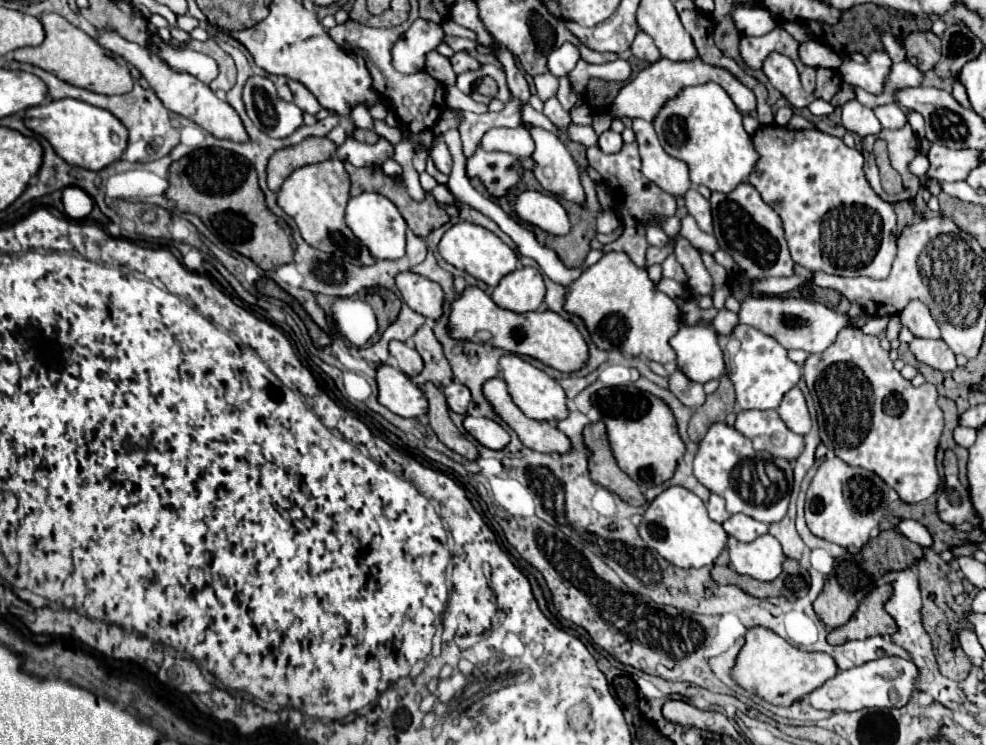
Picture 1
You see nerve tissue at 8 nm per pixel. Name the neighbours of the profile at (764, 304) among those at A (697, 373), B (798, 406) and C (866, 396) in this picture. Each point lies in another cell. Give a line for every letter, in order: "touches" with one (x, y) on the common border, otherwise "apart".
A: touches (714, 327)
B: apart
C: touches (832, 342)

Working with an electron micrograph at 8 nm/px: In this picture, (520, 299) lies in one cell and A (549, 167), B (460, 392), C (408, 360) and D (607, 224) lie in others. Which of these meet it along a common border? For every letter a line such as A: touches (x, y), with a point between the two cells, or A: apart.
A: apart
B: apart
C: apart
D: apart

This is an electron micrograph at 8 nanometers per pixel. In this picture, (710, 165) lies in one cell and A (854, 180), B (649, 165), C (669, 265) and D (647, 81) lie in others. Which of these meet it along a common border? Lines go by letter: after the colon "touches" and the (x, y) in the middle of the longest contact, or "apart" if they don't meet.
A: touches (757, 154)
B: touches (672, 155)
C: apart
D: touches (699, 85)

